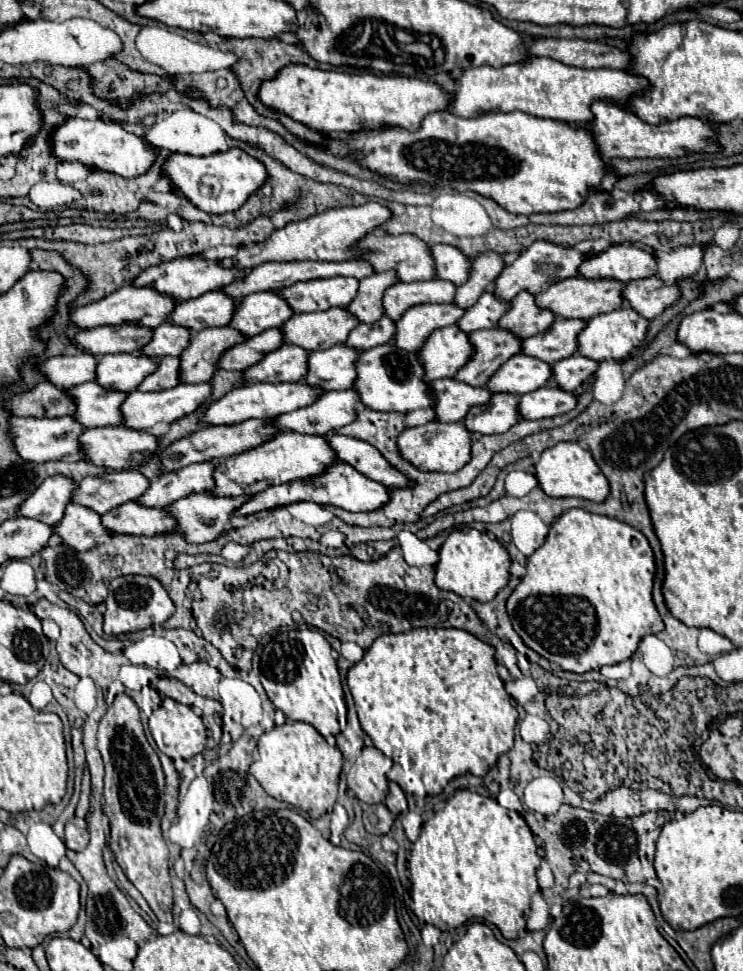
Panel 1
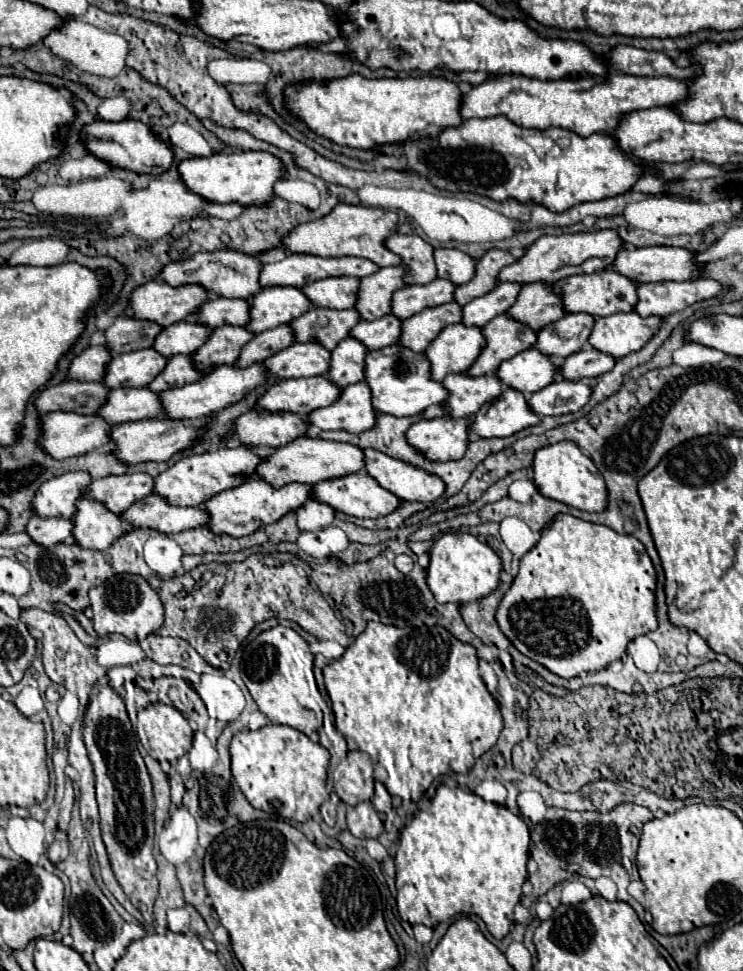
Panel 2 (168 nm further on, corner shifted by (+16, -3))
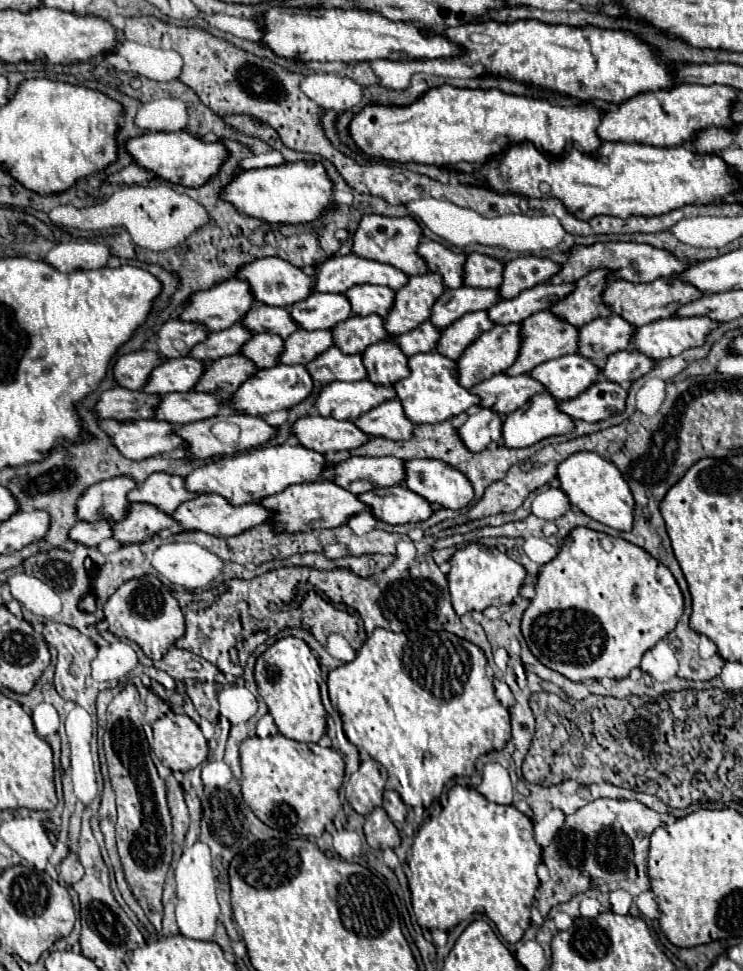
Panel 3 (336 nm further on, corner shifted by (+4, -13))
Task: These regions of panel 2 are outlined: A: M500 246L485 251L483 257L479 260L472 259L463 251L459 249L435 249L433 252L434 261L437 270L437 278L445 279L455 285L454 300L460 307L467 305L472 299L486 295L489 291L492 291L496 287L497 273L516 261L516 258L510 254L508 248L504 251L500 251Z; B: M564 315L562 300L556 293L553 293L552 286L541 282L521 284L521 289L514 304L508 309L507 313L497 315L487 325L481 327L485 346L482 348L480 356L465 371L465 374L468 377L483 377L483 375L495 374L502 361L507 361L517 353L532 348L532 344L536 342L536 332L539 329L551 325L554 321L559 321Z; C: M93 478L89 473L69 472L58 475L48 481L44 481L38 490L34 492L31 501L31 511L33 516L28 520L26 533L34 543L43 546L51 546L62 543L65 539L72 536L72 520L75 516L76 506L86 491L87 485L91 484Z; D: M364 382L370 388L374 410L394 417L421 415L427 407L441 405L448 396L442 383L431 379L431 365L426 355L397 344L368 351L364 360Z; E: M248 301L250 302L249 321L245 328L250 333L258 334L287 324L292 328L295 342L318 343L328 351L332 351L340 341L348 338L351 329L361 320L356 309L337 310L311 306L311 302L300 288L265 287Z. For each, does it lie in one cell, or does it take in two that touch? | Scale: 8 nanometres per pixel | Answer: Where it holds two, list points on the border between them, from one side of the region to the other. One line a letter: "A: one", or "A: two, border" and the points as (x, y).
A: two, border (477, 260), (471, 279), (455, 286)
B: two, border (506, 313), (528, 325), (535, 332)
C: two, border (33, 516), (58, 516), (70, 519)
D: one
E: two, border (311, 307), (300, 316), (286, 323)

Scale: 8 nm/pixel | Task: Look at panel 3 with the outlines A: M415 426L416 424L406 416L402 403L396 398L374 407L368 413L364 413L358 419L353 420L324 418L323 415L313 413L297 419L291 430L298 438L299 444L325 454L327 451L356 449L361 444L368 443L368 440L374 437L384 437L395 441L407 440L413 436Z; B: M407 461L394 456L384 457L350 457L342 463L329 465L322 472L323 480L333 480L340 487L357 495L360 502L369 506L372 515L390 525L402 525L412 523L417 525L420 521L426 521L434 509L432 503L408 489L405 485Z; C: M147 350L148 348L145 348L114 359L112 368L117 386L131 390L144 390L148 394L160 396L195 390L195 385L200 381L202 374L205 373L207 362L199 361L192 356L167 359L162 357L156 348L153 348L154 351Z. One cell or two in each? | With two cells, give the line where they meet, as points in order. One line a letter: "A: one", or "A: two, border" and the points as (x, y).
A: two, border (353, 420), (361, 430), (367, 432), (372, 438)
B: two, border (404, 484), (378, 487), (357, 495)
C: two, border (167, 360), (161, 362), (151, 371), (143, 389)

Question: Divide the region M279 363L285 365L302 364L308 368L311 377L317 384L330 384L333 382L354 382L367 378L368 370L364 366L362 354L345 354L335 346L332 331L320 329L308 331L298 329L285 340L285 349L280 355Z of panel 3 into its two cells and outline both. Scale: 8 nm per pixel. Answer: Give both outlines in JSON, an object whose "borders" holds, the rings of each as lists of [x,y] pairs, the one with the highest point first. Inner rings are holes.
{"borders":[[[[301,328],[285,340],[285,349],[280,355],[279,363],[305,366],[332,346],[335,346],[335,343],[331,330],[308,331]]],[[[336,346],[318,355],[305,367],[308,368],[314,382],[323,385],[333,382],[360,381],[368,376],[362,354],[345,354]]]]}

